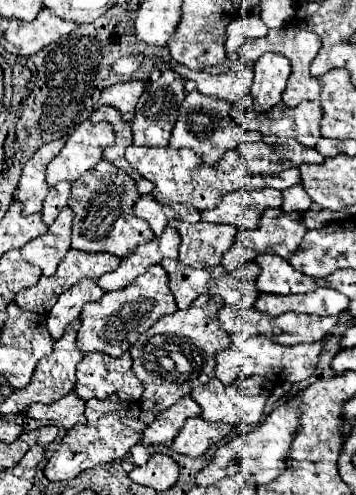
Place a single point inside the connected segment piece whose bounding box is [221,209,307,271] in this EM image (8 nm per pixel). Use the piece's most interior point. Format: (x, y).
(281, 233)

